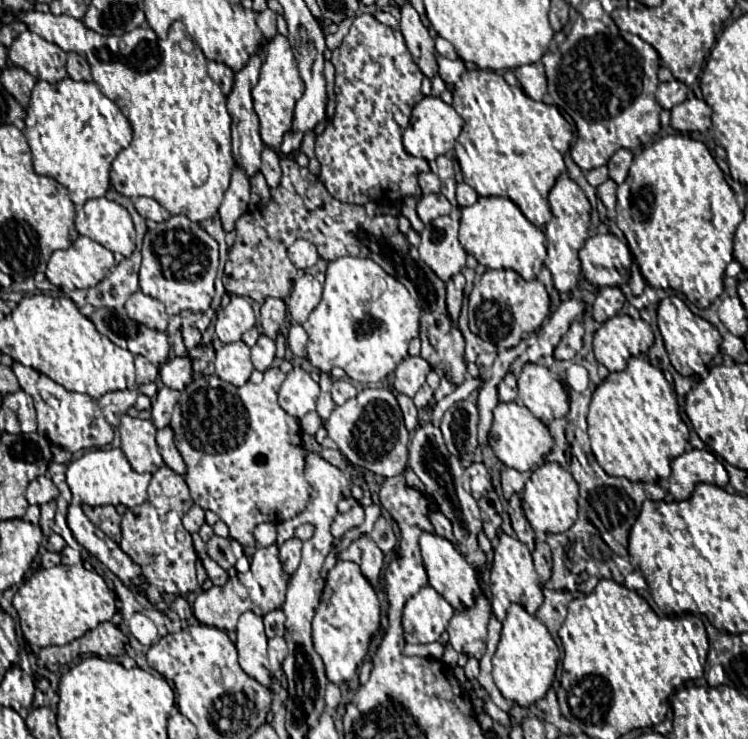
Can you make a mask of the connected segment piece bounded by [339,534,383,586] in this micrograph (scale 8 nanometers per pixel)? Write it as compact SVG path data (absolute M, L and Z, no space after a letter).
M363 534L355 542L351 542L351 546L345 552L341 552L339 558L357 562L361 566L361 572L365 574L365 578L373 586L377 586L377 578L379 578L379 572L383 566L383 552L379 550L379 546L373 542L373 538L369 534Z

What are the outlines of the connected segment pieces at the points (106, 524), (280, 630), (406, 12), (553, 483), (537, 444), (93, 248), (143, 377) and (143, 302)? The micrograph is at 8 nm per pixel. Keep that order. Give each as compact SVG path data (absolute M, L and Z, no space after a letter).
M83 504L83 512L85 516L97 526L101 528L111 540L119 542L121 540L121 516L117 514L115 506L85 506Z
M273 610L263 616L265 633L268 638L283 636L285 632L285 616L281 610Z
M405 2L401 6L401 32L407 42L407 48L421 68L421 72L429 78L437 74L437 62L435 62L435 46L429 30L423 26L417 10L411 6L411 2Z
M543 462L539 468L533 470L529 480L525 482L521 504L535 532L559 534L569 530L577 520L577 498L579 498L579 488L573 476L557 462Z
M499 402L493 410L493 424L489 430L489 446L495 452L495 456L505 464L519 472L533 470L543 462L543 456L551 452L553 438L547 430L547 426L531 414L531 410L517 402Z
M79 236L69 248L55 250L45 276L63 292L99 284L115 264L113 254L87 236Z
M137 356L135 358L135 374L137 374L137 384L155 382L159 376L159 368L153 366L149 360L145 360L143 356Z
M143 292L131 294L131 298L125 304L125 312L131 320L135 320L139 324L145 324L149 328L155 328L155 330L165 330L167 328L167 318L169 316L165 314L165 306L157 298L151 298Z

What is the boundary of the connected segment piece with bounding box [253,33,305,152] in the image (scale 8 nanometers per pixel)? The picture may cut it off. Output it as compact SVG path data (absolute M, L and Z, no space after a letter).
M277 33L275 38L265 46L265 60L261 66L261 76L259 76L257 86L253 88L253 106L261 120L261 140L263 144L275 148L277 152L279 152L283 134L291 130L293 108L295 108L295 102L301 98L303 90L305 90L305 84L301 82L301 76L297 74L297 60L293 58L293 50L287 38Z

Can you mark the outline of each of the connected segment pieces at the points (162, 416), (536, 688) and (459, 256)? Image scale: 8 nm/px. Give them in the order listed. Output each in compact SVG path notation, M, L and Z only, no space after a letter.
M167 386L159 388L159 392L153 400L153 412L151 412L157 428L165 428L169 424L169 418L171 418L171 412L173 412L175 404L177 404L177 398L179 398L177 390L167 388Z
M513 602L513 606L509 606L507 610L501 640L493 656L493 680L501 694L519 706L529 706L531 702L543 698L555 678L557 660L559 650L547 626L539 622L533 614L529 614L523 606L517 606Z
M441 216L425 224L419 254L443 282L459 274L465 268L467 254L457 240L457 222L451 216Z

